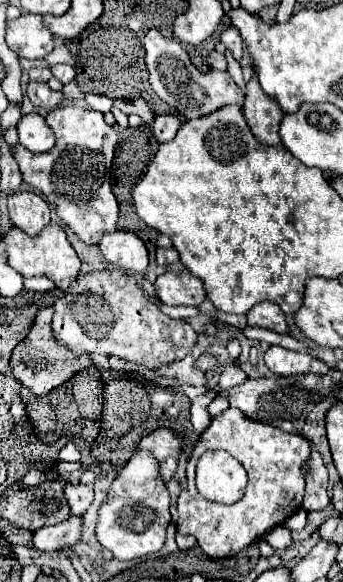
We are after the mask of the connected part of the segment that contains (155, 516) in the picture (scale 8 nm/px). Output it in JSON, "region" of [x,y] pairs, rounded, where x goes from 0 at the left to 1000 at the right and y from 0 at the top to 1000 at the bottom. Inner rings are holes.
{"region":[[[399,777],[318,835],[312,859],[289,873],[277,918],[300,942],[324,945],[341,962],[388,962],[475,942],[493,897],[493,845],[464,821],[458,790],[434,777]]]}

